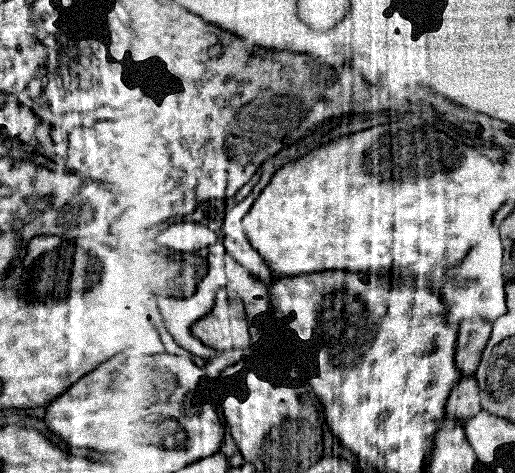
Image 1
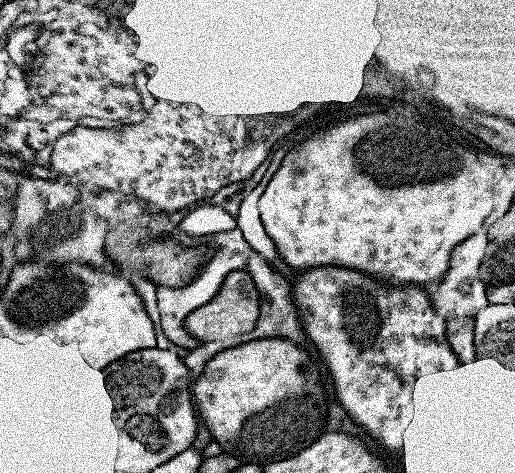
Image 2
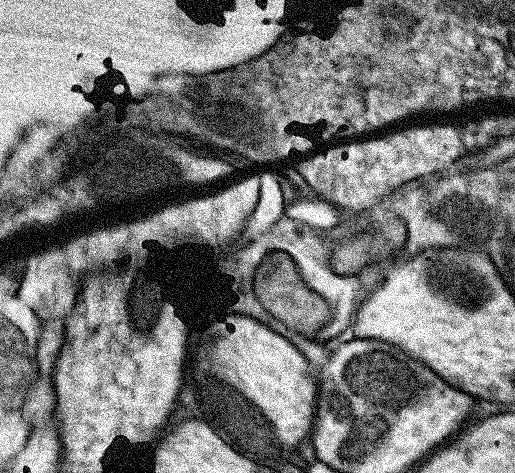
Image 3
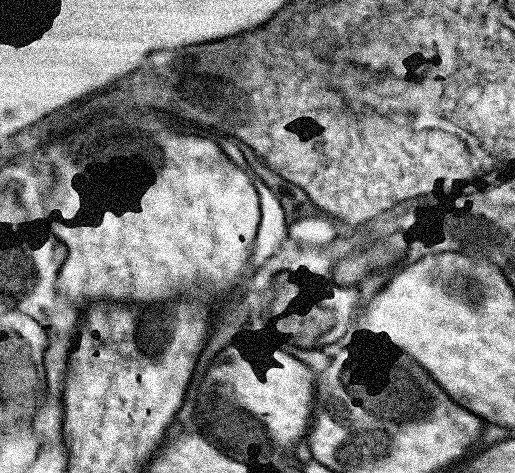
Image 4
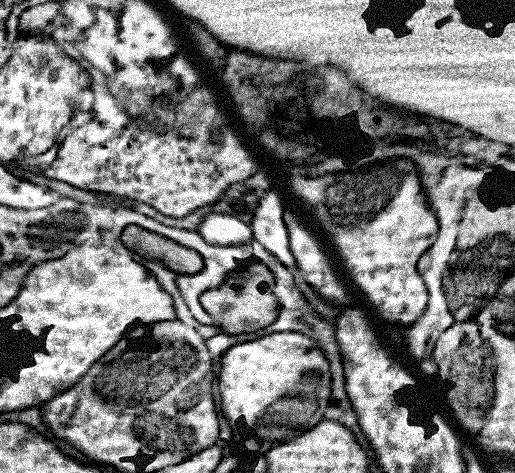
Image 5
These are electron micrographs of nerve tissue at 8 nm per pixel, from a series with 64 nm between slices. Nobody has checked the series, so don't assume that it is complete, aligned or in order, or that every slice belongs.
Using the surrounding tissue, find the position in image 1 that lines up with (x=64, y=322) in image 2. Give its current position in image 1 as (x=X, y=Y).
(x=70, y=298)

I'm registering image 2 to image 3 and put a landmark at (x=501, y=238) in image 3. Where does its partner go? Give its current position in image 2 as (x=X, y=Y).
(x=3, y=257)

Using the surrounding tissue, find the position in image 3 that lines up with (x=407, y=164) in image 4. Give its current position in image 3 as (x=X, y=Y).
(x=402, y=145)

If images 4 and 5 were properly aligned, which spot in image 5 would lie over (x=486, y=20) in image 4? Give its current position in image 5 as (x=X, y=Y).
(x=52, y=1)

